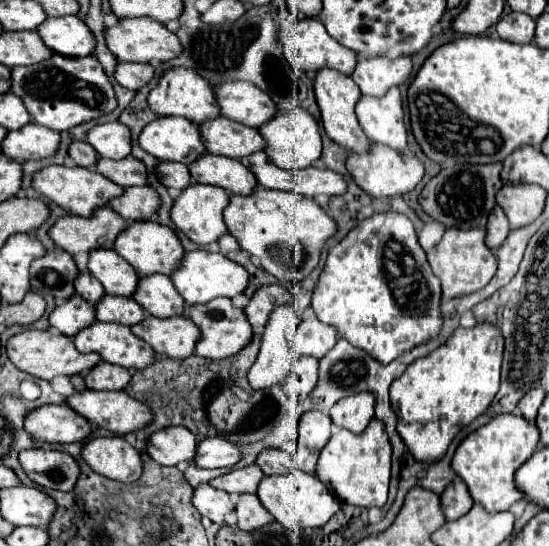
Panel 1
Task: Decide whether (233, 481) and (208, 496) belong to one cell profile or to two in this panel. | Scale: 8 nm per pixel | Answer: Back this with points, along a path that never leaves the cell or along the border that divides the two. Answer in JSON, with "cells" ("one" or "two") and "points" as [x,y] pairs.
{"cells":"two","points":[[209,482],[209,485],[212,485],[213,487],[215,487],[215,489],[226,491],[227,493],[230,493],[234,498]]}

